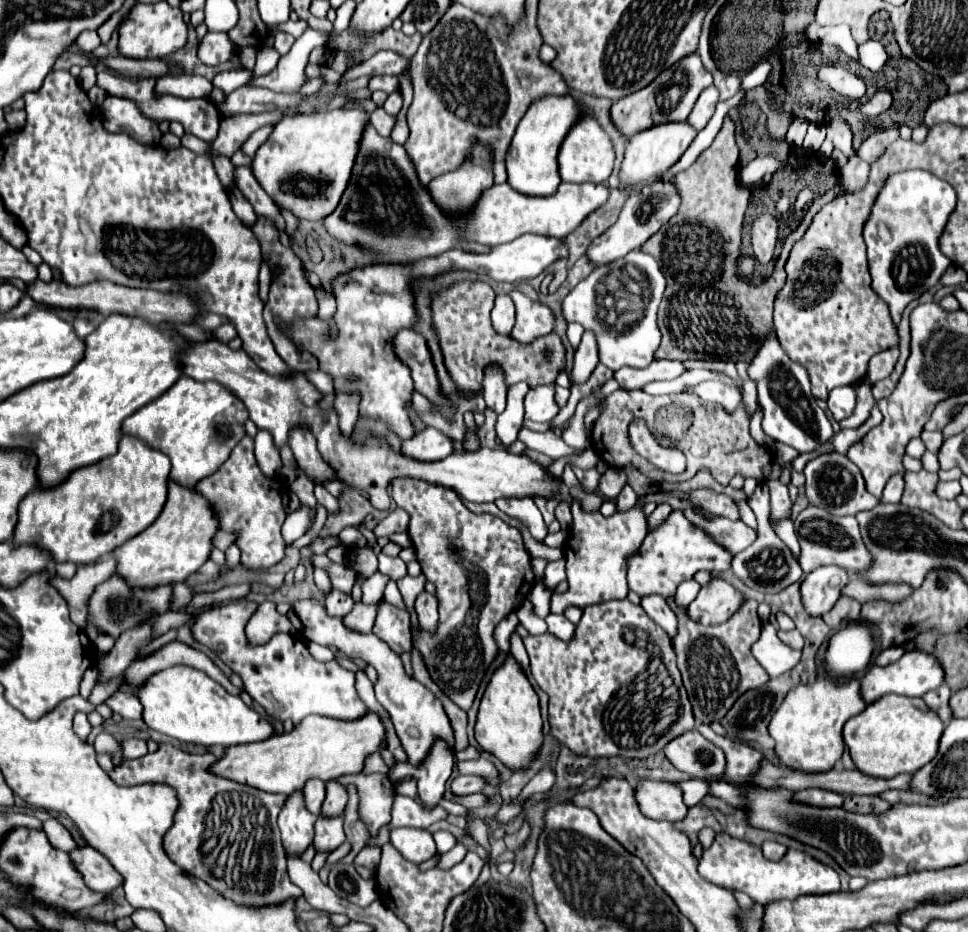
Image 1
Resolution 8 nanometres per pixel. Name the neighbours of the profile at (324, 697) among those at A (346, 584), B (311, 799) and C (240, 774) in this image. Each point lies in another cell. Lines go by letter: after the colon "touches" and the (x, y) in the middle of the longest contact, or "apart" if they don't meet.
A: apart
B: apart
C: touches (333, 718)

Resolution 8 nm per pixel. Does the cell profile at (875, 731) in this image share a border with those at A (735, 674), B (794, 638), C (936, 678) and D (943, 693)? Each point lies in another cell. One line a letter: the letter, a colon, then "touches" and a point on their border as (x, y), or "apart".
A: apart
B: apart
C: touches (894, 693)
D: touches (932, 711)

